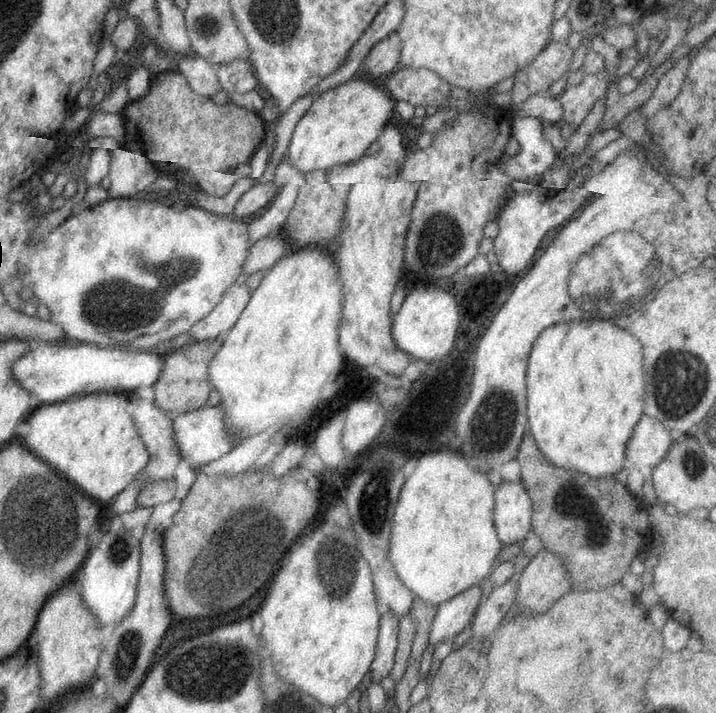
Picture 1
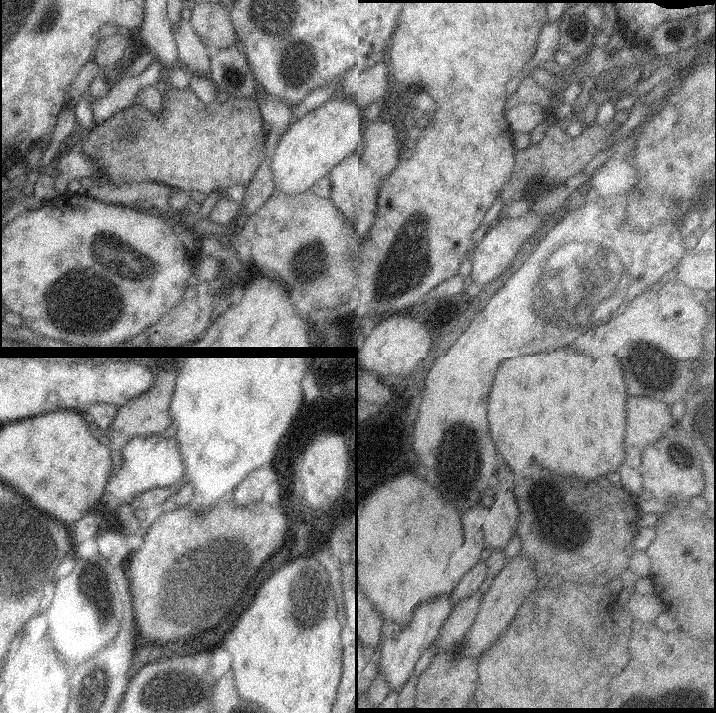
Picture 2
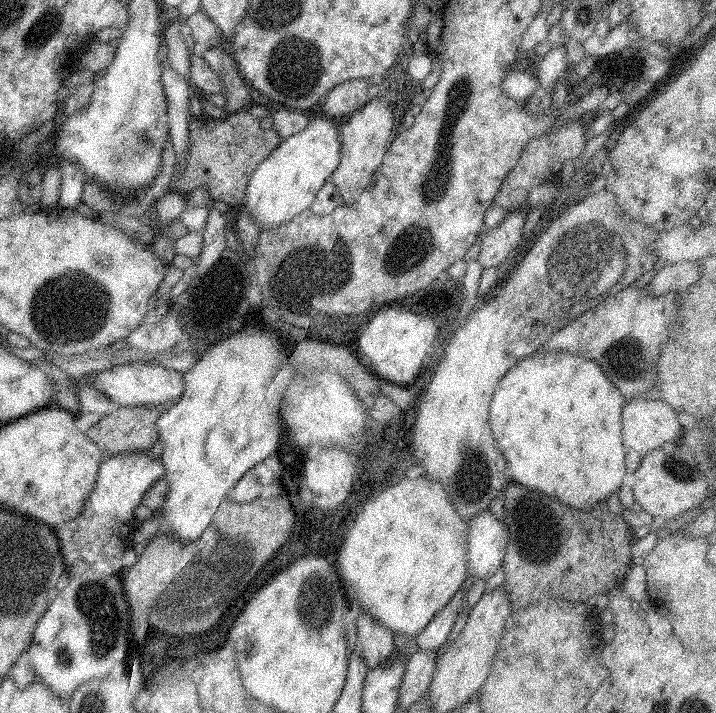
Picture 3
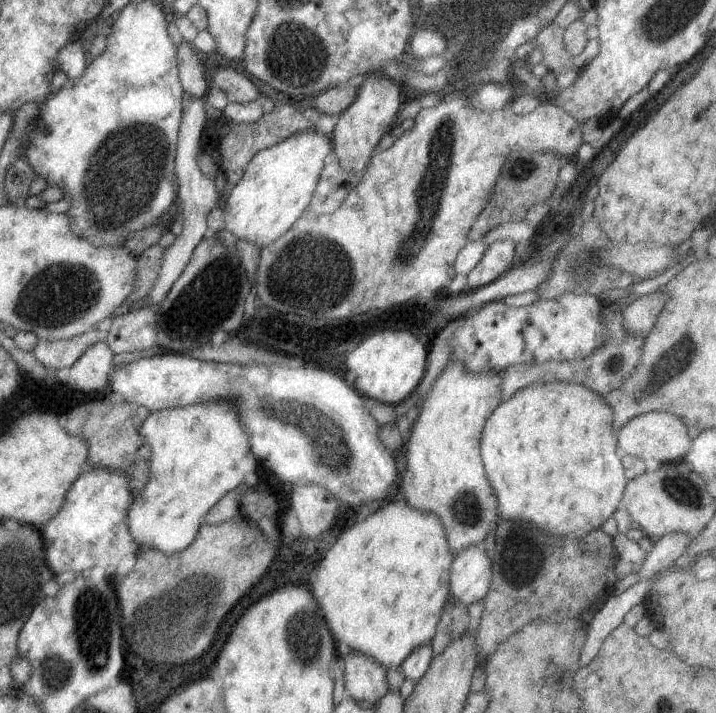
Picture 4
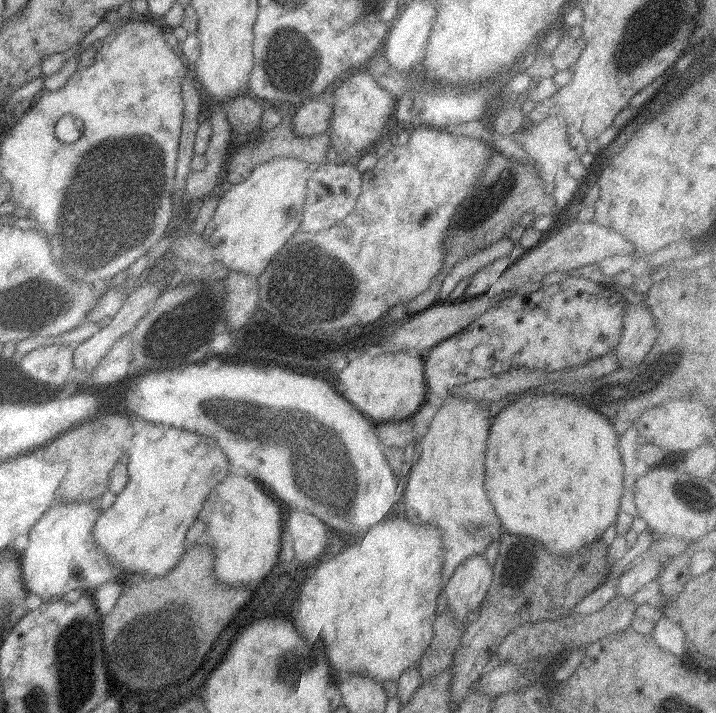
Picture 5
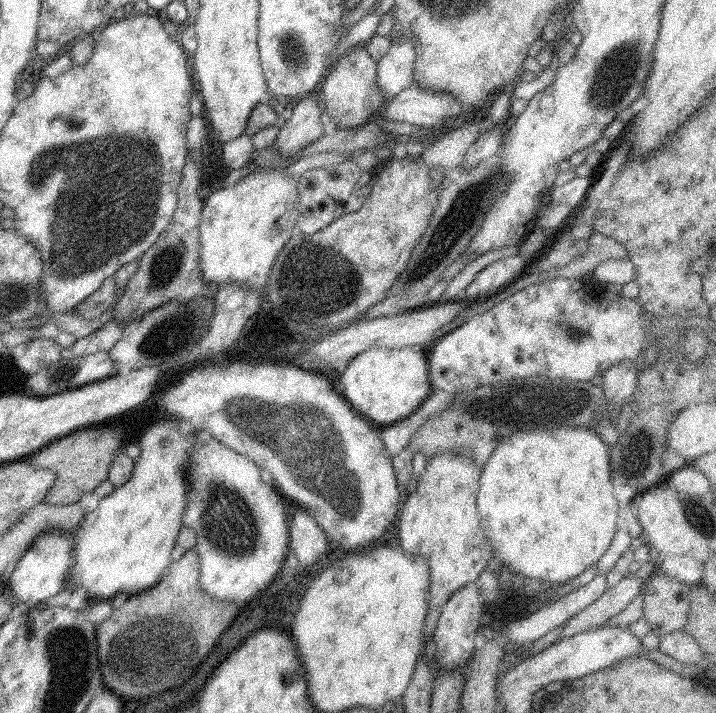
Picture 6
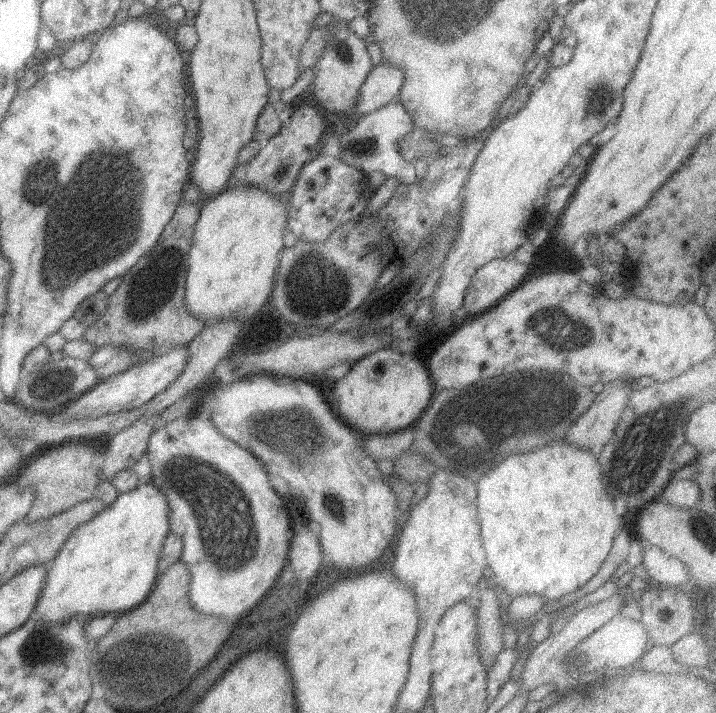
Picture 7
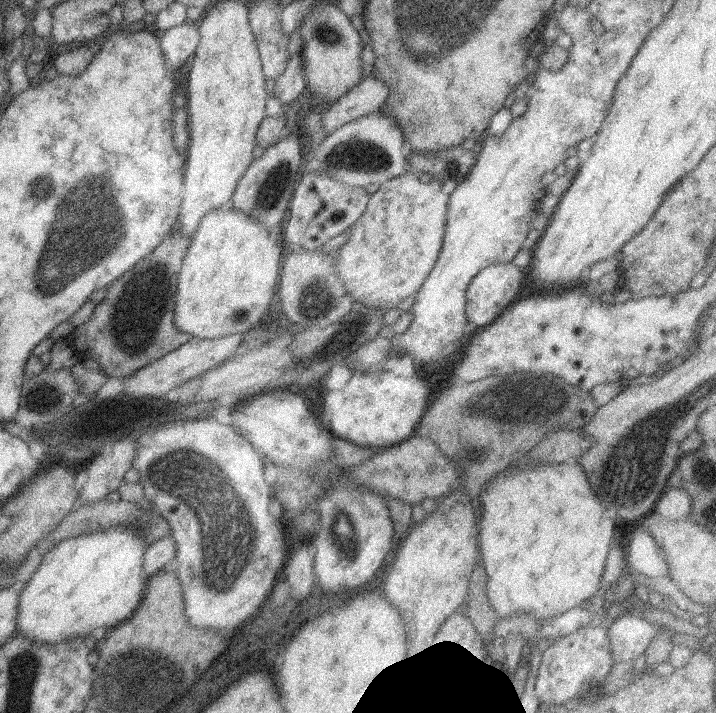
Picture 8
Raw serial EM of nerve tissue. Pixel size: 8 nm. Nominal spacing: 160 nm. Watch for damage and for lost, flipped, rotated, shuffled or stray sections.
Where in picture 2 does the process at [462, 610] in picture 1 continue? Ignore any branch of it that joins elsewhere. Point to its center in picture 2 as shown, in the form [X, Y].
[401, 648]

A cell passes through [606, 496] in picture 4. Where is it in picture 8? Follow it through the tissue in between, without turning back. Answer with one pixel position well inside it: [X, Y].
[544, 538]

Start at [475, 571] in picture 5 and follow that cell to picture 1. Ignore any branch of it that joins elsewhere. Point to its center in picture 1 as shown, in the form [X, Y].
[513, 508]

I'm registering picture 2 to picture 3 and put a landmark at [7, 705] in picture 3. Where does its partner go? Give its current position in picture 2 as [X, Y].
[0, 706]

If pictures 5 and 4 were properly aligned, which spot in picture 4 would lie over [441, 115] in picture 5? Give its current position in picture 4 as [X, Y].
[445, 106]

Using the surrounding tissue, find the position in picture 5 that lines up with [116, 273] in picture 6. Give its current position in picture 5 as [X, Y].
[112, 282]

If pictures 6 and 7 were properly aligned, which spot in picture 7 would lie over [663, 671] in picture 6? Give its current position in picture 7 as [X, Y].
[663, 671]

